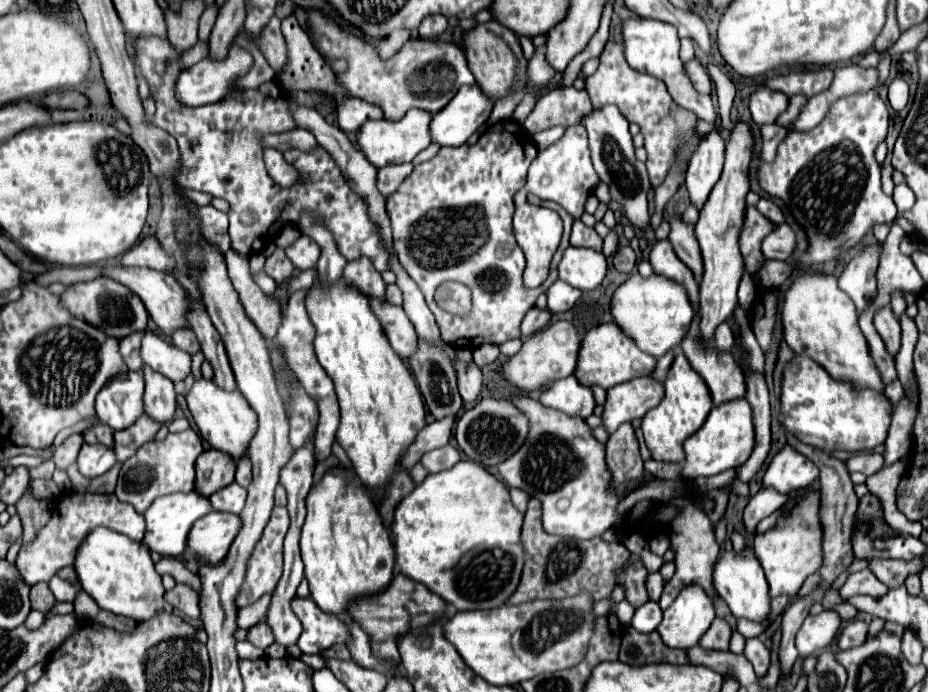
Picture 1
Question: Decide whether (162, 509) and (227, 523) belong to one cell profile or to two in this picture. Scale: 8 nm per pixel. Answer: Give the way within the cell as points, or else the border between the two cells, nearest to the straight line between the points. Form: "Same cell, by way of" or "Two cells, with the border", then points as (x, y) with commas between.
Two cells, with the border (187, 552), (187, 540), (190, 537), (190, 531), (194, 529), (194, 525), (200, 519), (203, 519), (203, 516), (213, 511)

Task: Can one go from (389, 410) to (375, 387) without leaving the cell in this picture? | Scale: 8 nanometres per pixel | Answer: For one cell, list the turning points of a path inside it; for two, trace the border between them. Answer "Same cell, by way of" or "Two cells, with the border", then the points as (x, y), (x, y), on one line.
Same cell, by way of (381, 393)

